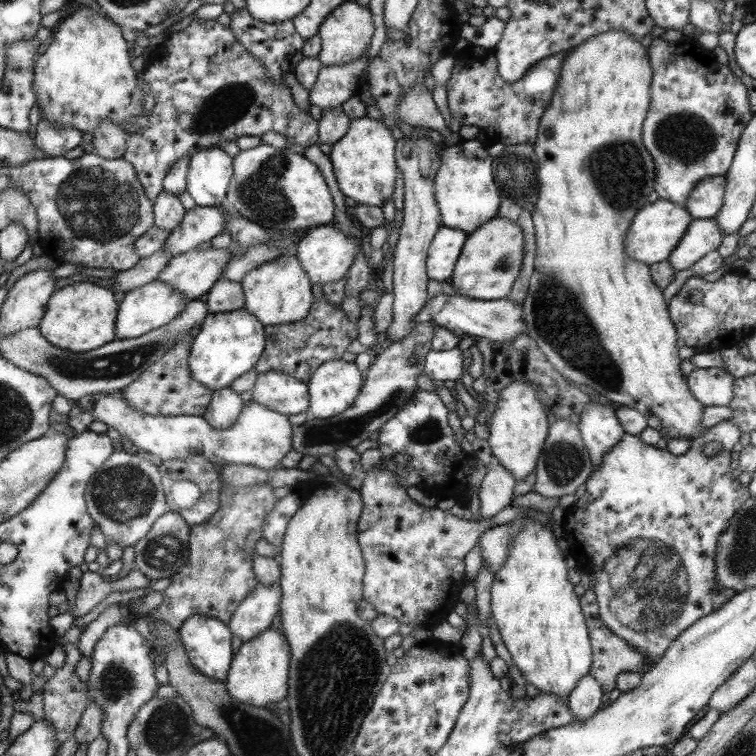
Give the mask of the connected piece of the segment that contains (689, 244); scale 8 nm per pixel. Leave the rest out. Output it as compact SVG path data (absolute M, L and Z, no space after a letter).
M693 219L680 244L670 255L669 263L677 270L684 270L696 264L706 254L717 251L725 234L716 219Z

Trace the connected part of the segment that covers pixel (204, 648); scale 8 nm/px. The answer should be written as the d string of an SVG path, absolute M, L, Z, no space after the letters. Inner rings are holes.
M196 615L185 621L185 624L178 629L178 632L181 635L181 641L185 645L189 658L193 662L193 666L208 678L224 681L232 668L235 656L231 645L234 634L229 629L229 625L222 622L221 619Z

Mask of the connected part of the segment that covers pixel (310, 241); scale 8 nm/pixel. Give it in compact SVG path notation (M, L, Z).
M322 225L308 230L306 235L301 237L296 257L300 259L301 265L309 273L313 285L323 286L342 280L342 276L348 272L358 251L359 246L354 237L348 238L333 226Z

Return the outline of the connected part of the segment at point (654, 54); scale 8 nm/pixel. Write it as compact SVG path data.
M659 36L648 50L653 67L652 104L645 118L643 136L656 163L656 191L660 200L669 199L688 208L687 202L698 183L710 176L724 177L729 172L742 133L754 113L746 100L746 86L732 74L726 62L718 64L716 52L702 48L696 38L684 36L677 42L667 42Z

